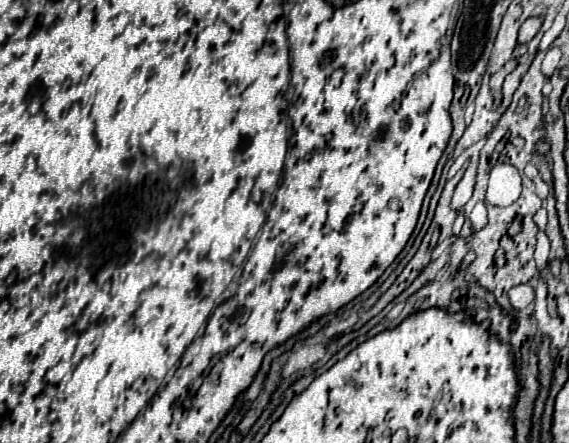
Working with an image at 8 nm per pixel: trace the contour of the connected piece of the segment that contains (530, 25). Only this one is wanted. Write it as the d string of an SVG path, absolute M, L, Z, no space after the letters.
M528 18L524 24L522 24L522 28L520 28L520 32L518 32L518 42L520 44L528 44L534 36L536 36L536 32L540 30L540 24L542 24L542 18Z

